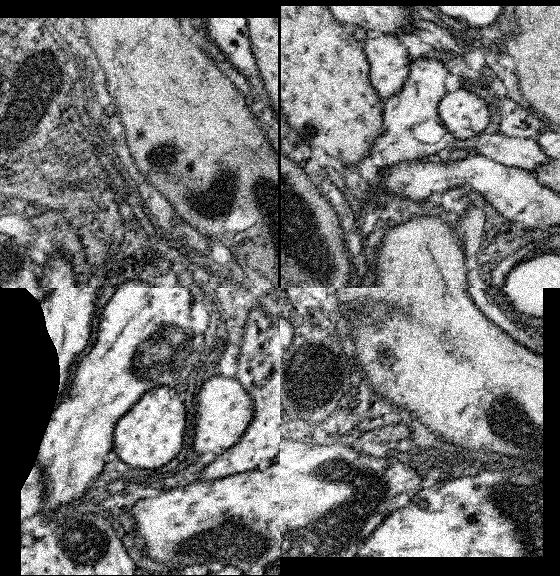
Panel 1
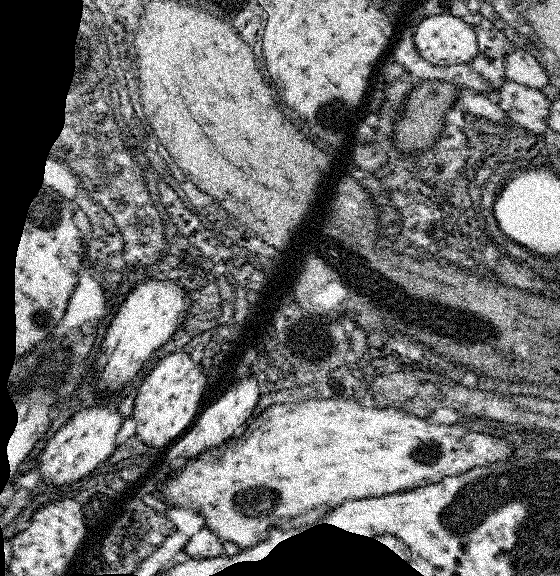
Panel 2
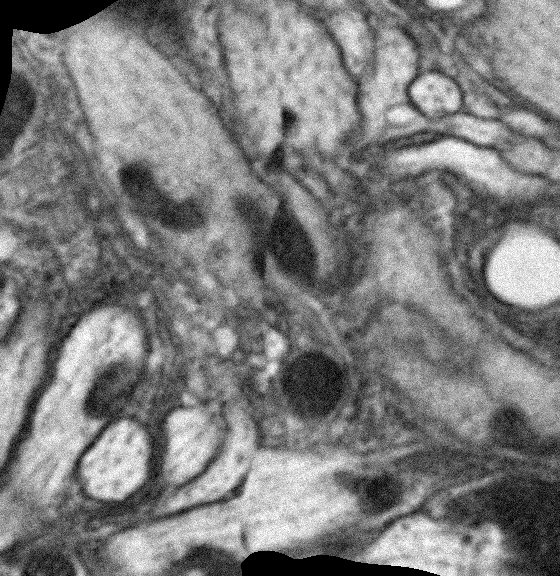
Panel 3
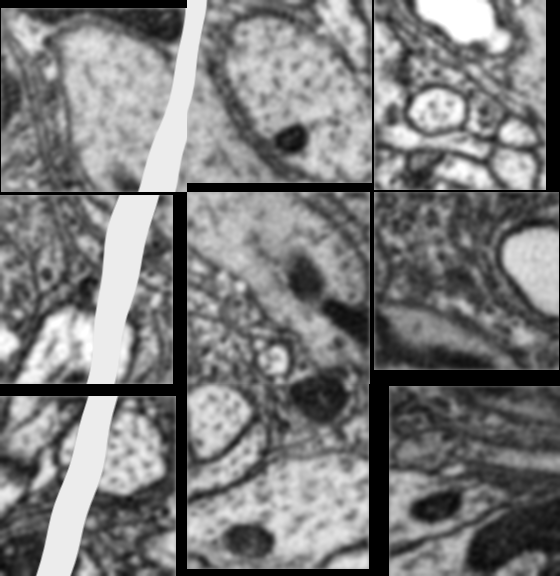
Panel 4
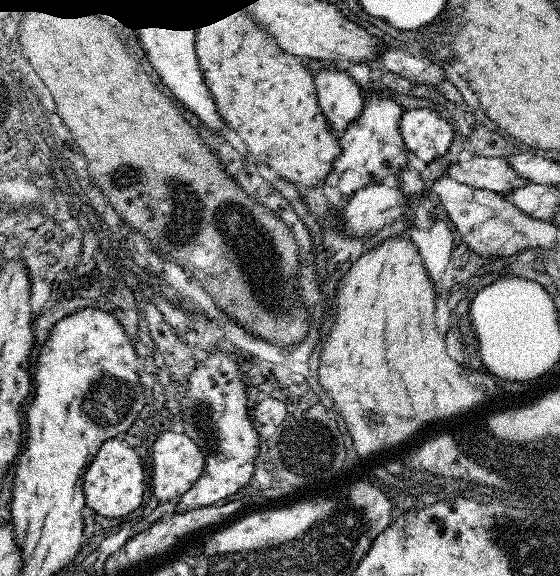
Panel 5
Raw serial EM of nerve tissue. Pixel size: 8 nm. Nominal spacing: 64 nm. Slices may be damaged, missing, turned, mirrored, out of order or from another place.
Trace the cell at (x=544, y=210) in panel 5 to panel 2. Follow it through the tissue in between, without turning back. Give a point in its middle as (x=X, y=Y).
(x=528, y=109)

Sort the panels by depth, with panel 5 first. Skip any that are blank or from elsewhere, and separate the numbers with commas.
5, 1, 3, 4, 2

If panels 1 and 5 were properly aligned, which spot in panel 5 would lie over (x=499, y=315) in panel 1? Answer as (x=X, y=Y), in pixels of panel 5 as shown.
(x=482, y=378)

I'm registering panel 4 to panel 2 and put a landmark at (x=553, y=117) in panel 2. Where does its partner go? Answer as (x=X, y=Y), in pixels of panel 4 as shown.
(x=532, y=174)

